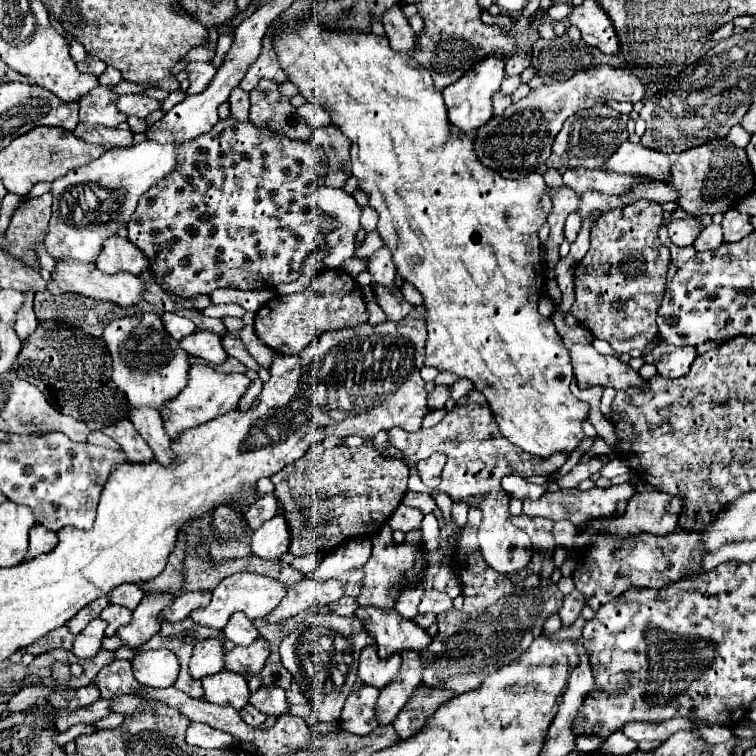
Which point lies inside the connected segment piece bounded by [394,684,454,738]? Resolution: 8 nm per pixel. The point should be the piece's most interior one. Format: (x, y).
(425, 701)

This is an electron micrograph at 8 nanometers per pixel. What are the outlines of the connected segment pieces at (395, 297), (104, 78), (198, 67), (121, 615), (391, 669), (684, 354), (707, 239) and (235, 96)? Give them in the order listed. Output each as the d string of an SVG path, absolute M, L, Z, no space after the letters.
M374 286L374 292L378 296L380 308L386 312L390 322L400 322L402 318L406 318L414 310L414 306L404 300L404 296L402 296L402 292L398 288Z
M106 68L106 72L104 74L100 74L100 84L104 84L104 86L114 86L114 84L118 84L120 80L122 80L122 74L116 70L116 68Z
M188 62L186 72L188 72L188 80L190 80L188 94L200 94L212 82L212 78L216 74L216 68L208 62Z
M110 604L108 608L104 608L102 614L100 614L100 618L108 622L106 636L114 636L120 626L126 626L130 622L130 616L132 616L132 612L128 608L120 608L120 606L114 606L114 604Z
M366 646L360 654L360 666L358 666L358 676L362 678L364 684L374 686L378 690L386 688L400 672L402 658L388 658L380 660L376 654L376 646Z
M662 342L652 350L652 354L644 356L646 362L654 364L658 368L658 374L666 378L680 378L690 370L690 364L696 358L694 346L672 346L668 342Z
M710 224L704 228L704 234L694 242L696 252L706 252L706 250L718 250L722 246L722 226Z
M236 86L228 98L230 102L230 116L236 118L238 122L248 122L248 110L250 110L250 100L248 92L244 92L240 86Z

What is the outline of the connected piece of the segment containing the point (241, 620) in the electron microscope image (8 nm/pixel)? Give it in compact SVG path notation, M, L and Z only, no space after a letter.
M234 612L222 632L236 646L248 646L258 638L258 630L254 628L252 620L248 620L248 616L244 612Z

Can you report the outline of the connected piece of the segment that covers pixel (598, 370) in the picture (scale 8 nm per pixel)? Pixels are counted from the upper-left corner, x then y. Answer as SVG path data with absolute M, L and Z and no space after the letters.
M574 344L570 348L570 358L580 388L592 388L592 386L602 388L610 386L614 390L646 388L646 380L642 380L640 374L630 364L620 362L616 356L598 354L594 346Z

